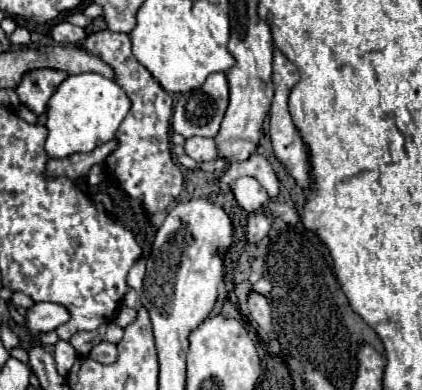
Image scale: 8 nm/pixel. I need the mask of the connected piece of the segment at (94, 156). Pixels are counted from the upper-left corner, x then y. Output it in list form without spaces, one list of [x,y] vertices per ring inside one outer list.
[[[112,139],[112,141],[96,147],[90,153],[76,153],[66,159],[50,159],[46,171],[48,171],[48,175],[68,175],[74,181],[80,181],[88,175],[92,165],[104,163],[106,157],[116,151],[116,147],[118,147],[118,141]]]

